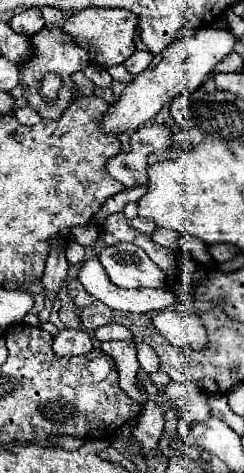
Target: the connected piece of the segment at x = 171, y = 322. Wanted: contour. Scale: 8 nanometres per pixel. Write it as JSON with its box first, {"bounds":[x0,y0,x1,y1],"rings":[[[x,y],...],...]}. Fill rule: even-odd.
{"bounds":[153,311,207,351],"rings":[[[161,311],[153,317],[153,325],[157,331],[175,347],[189,351],[189,349],[201,349],[207,343],[205,327],[195,313],[179,313],[179,311]]]}

